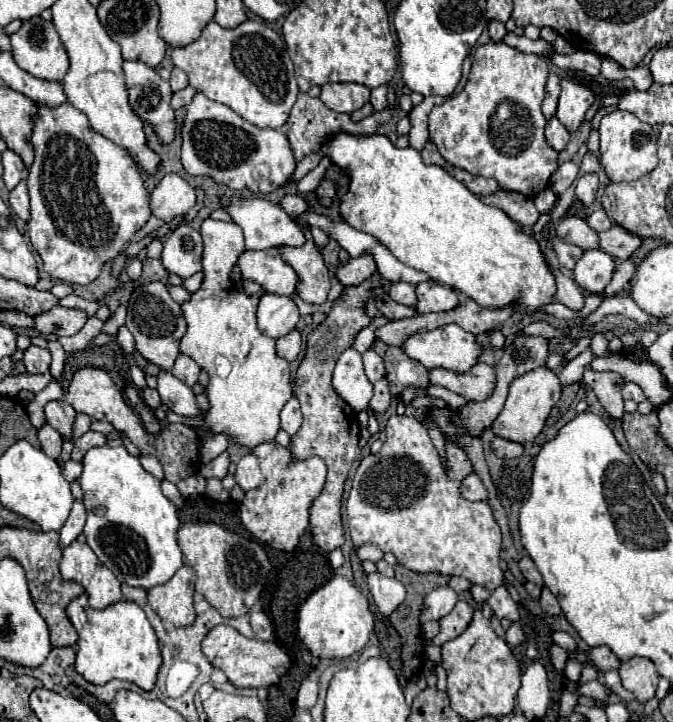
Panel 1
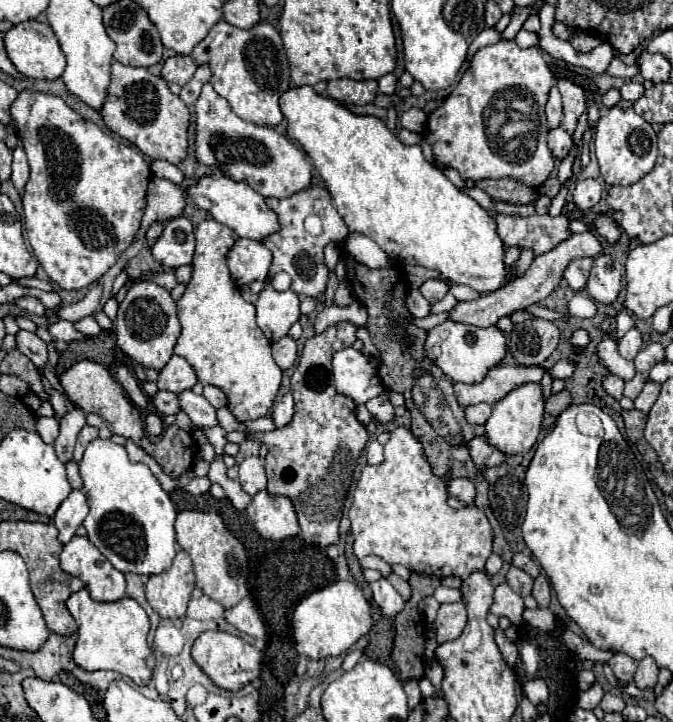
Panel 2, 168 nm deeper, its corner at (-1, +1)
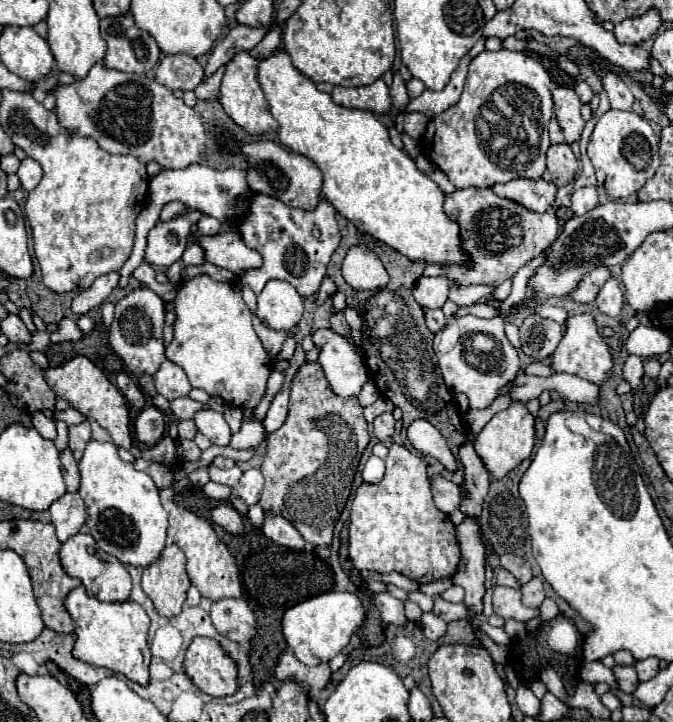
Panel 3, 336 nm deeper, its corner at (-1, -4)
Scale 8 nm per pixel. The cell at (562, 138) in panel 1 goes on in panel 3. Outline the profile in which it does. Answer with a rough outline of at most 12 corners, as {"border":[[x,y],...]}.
{"border":[[568,144],[548,148],[558,188],[572,182],[580,162]]}

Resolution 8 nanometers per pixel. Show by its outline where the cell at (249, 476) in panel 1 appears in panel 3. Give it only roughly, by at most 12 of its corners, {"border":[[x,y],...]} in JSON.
{"border":[[250,468],[240,478],[236,494],[250,506],[260,500],[264,476]]}

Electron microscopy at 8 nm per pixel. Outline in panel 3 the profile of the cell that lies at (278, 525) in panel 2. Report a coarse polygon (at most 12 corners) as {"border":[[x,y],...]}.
{"border":[[266,514],[262,532],[276,544],[302,550],[300,532],[280,514]]}

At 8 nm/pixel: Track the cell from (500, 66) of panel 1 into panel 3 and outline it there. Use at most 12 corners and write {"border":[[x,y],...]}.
{"border":[[484,50],[422,154],[456,188],[546,170],[550,76]]}

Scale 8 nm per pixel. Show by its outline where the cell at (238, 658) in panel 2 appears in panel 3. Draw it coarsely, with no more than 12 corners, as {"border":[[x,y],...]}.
{"border":[[194,638],[184,670],[210,696],[238,690],[238,664]]}

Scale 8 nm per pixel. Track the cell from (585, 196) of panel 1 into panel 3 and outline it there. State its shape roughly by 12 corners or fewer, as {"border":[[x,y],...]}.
{"border":[[596,186],[572,192],[576,216],[598,206]]}

